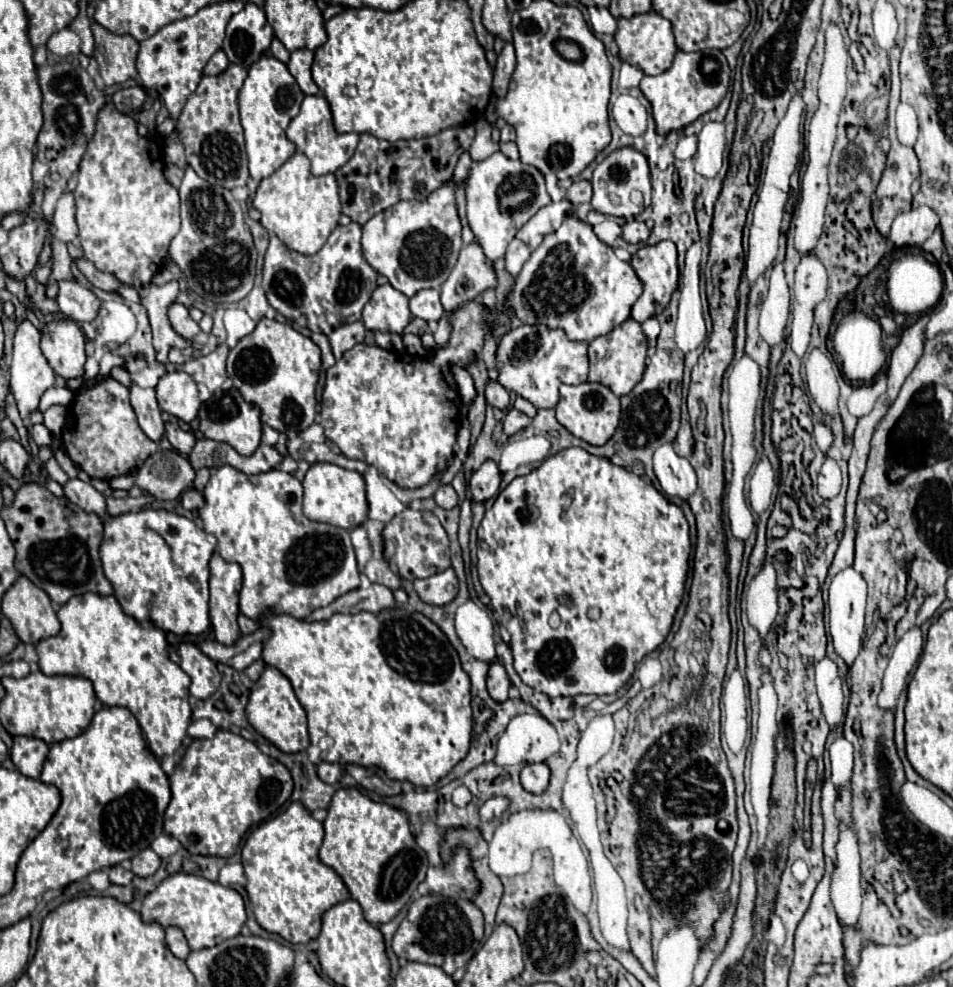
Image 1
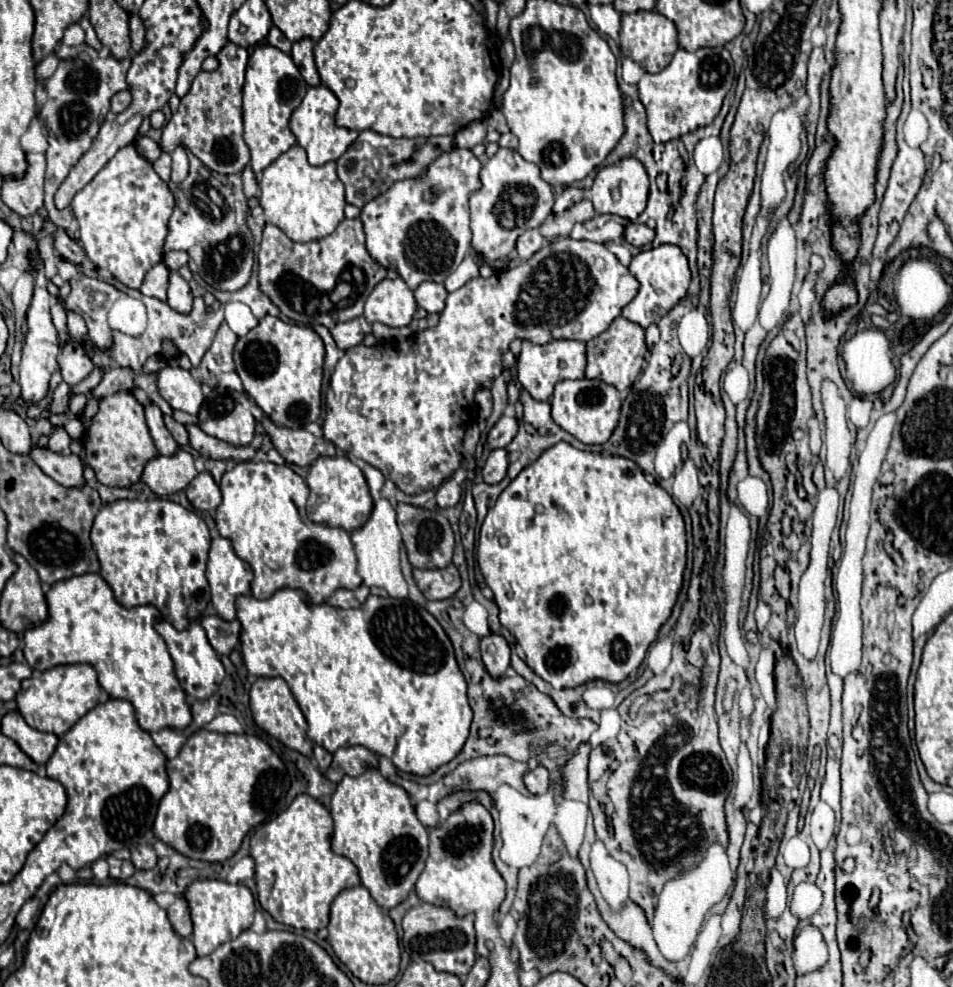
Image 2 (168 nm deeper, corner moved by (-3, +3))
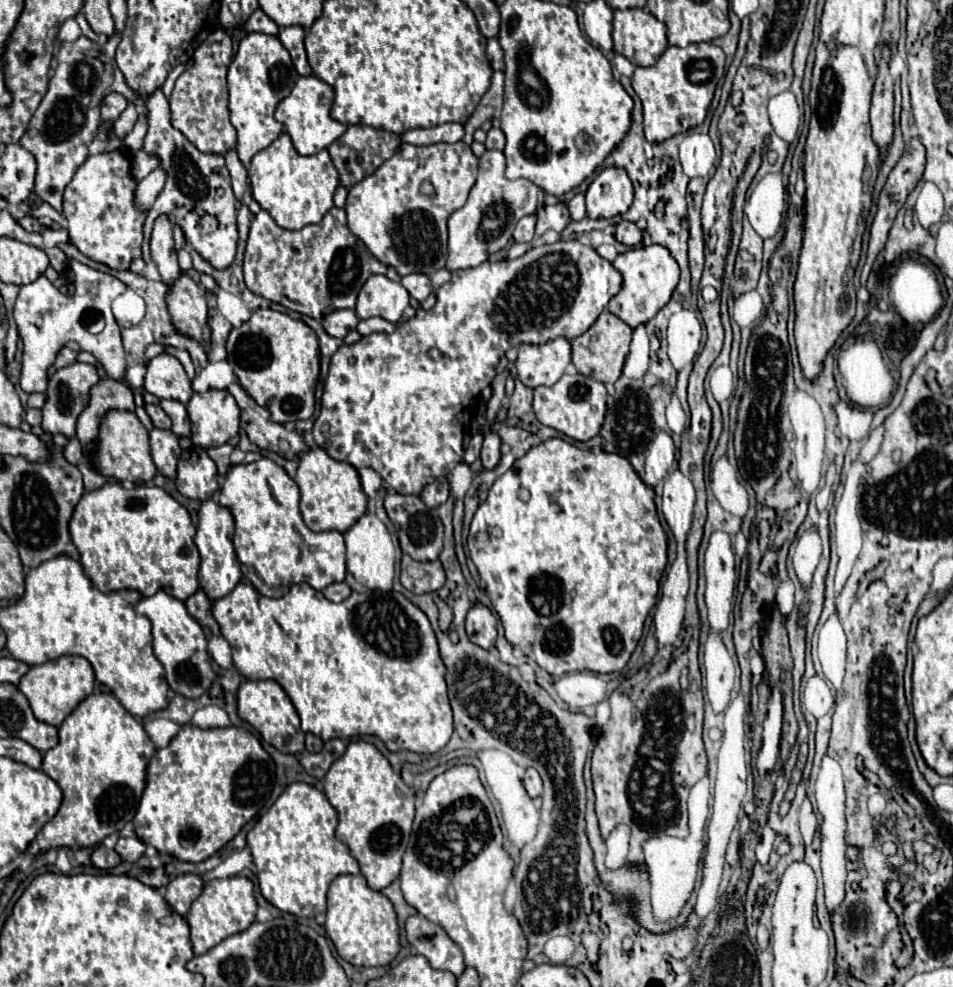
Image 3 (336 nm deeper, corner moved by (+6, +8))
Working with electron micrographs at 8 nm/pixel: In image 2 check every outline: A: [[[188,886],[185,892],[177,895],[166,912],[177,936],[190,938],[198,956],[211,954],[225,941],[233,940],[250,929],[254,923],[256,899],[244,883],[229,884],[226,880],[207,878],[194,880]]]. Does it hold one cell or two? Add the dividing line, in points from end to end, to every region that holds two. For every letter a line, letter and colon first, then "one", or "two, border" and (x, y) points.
A: two, border (181, 894), (186, 901), (191, 921), (190, 937)

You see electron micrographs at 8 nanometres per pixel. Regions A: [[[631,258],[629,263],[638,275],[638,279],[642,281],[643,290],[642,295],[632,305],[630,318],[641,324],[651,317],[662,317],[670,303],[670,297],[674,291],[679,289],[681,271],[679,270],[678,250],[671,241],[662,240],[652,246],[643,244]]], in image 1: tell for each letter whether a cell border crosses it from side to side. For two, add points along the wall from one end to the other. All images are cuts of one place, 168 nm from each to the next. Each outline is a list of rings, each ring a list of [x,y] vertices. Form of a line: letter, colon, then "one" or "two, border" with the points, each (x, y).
A: one

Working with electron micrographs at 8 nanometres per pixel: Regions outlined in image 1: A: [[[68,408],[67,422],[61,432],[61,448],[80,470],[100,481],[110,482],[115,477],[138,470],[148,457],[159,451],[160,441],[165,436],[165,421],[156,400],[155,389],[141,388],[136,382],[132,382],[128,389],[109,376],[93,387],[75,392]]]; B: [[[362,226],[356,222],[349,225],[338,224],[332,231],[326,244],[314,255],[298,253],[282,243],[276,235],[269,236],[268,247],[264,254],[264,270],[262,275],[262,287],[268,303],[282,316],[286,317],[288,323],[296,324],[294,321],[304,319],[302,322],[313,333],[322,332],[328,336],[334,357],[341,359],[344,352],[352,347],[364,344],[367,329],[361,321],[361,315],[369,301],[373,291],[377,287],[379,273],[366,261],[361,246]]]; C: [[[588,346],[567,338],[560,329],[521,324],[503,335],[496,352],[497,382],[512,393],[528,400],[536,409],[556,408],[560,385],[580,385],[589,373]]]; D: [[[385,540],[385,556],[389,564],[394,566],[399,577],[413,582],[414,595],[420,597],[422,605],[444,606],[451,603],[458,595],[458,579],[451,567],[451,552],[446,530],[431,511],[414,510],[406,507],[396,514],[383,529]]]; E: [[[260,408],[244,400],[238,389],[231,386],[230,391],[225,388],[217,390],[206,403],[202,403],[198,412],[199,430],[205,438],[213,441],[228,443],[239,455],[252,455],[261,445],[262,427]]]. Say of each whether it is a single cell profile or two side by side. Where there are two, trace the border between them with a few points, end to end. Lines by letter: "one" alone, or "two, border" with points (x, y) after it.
A: two, border (129, 389), (129, 400), (137, 424), (150, 439), (158, 444)
B: two, border (360, 320), (340, 324), (328, 336)
C: one
D: two, border (450, 565), (448, 568), (435, 574), (417, 578), (413, 582)
E: one

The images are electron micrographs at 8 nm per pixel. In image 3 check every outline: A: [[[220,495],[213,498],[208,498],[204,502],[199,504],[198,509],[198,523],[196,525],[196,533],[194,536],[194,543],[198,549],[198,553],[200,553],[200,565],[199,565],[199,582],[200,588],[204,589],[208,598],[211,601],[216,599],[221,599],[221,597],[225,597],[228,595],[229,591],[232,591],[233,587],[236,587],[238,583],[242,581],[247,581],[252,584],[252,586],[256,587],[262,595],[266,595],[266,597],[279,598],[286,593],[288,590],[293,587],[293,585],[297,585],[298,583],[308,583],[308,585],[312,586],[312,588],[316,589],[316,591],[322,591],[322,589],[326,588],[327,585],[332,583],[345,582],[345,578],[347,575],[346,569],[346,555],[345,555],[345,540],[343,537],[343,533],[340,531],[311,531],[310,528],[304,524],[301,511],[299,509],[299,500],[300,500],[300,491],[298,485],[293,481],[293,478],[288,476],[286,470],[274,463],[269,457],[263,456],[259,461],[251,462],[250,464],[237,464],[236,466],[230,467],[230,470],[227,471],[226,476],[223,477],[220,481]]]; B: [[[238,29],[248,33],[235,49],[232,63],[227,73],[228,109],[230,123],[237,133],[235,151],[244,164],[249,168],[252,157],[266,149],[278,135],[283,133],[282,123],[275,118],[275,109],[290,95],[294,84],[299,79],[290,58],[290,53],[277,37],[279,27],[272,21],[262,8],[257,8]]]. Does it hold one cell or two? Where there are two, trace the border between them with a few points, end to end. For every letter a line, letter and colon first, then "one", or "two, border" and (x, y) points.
A: two, border (216, 497), (215, 499), (225, 506), (233, 517), (232, 544), (244, 580)
B: two, border (248, 33), (258, 31), (276, 35)

